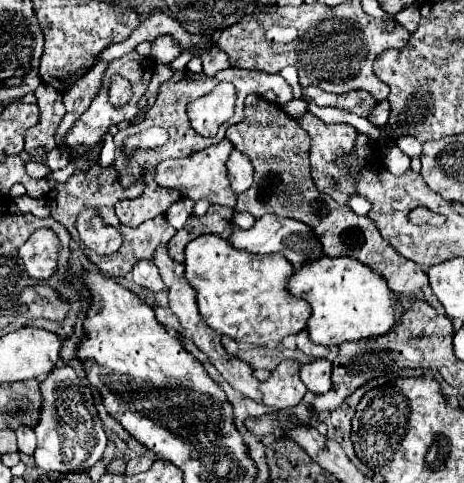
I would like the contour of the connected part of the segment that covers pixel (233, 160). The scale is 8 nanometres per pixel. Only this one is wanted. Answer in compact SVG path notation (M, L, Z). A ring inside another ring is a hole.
M236 149L230 153L230 159L228 159L228 179L236 193L244 193L246 189L250 189L254 181L254 167L250 159Z

